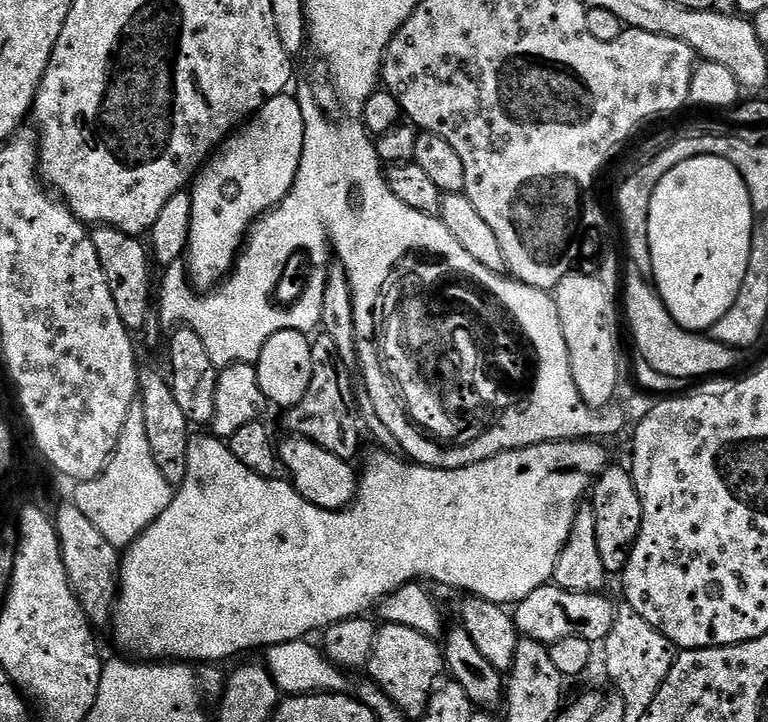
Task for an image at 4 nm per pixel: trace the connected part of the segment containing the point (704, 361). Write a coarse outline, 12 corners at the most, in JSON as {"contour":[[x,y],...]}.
{"contour":[[641,269],[622,316],[639,359],[692,382],[724,374],[737,349],[678,326]]}

